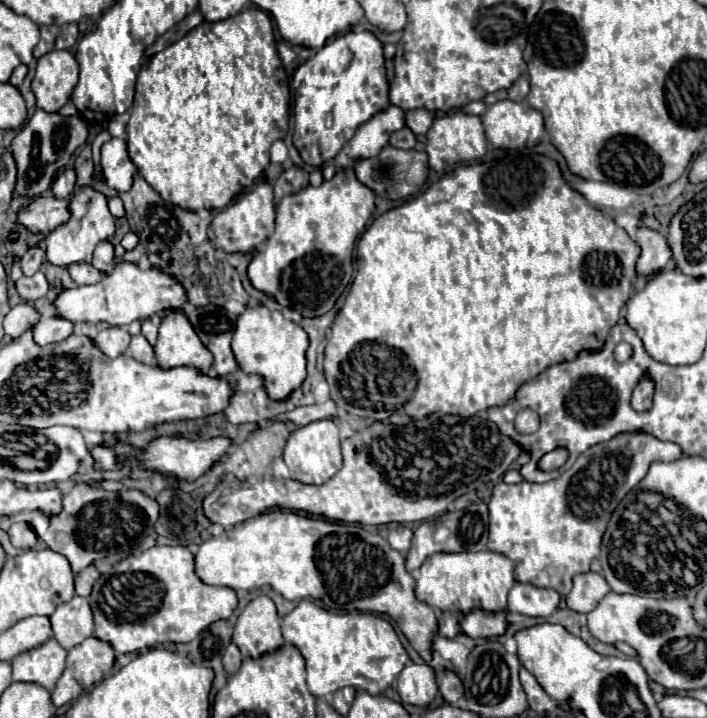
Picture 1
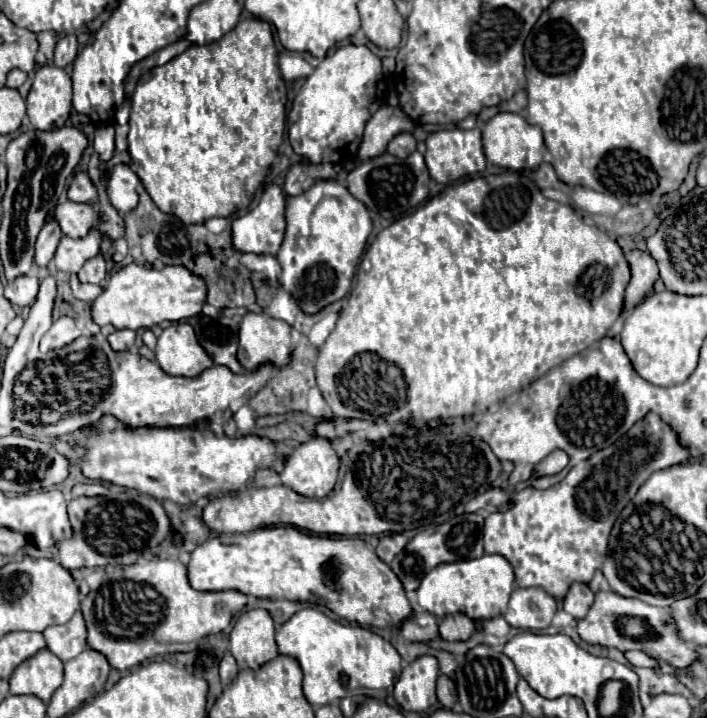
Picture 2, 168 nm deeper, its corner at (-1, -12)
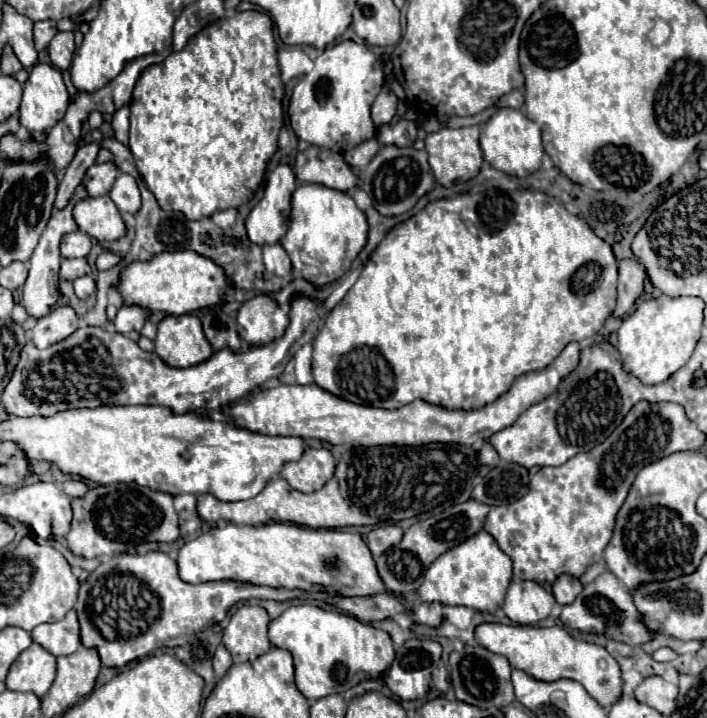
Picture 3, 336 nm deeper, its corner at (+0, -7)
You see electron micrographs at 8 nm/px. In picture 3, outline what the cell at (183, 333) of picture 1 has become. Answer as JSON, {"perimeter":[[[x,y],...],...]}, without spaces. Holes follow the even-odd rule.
{"perimeter":[[[169,315],[157,327],[155,353],[171,367],[191,367],[213,355],[197,315]]]}

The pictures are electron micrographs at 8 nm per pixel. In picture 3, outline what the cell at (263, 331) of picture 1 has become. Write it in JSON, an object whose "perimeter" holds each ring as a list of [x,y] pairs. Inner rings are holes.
{"perimeter":[[[257,295],[245,301],[237,313],[239,337],[249,345],[265,345],[279,339],[287,325],[287,313],[269,295]]]}

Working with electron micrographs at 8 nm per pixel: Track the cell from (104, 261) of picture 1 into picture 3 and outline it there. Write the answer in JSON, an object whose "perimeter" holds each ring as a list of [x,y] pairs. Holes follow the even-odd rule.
{"perimeter":[[[61,259],[61,269],[59,269],[59,277],[73,281],[77,277],[83,277],[89,273],[89,263],[87,259]]]}

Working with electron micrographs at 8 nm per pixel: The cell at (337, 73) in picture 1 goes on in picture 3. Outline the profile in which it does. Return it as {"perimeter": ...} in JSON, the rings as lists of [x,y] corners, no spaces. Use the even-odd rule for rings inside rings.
{"perimeter":[[[341,41],[327,47],[323,55],[315,59],[313,71],[303,75],[303,79],[293,89],[289,103],[293,131],[301,141],[337,153],[345,153],[359,143],[373,139],[377,127],[369,109],[379,95],[383,81],[383,63],[365,45],[355,41]]]}

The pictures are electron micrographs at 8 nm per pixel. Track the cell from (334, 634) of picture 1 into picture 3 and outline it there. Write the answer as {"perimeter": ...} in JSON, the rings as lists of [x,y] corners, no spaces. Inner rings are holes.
{"perimeter":[[[309,603],[291,605],[277,619],[273,619],[269,623],[269,641],[275,647],[287,649],[293,655],[295,685],[309,701],[317,701],[317,699],[333,695],[333,693],[345,693],[347,689],[357,685],[359,671],[367,673],[373,679],[381,677],[387,671],[387,667],[393,663],[393,657],[395,657],[391,637],[383,629],[375,629],[367,623],[357,621],[351,615],[345,615],[339,611],[325,611],[325,609],[321,609],[317,605],[309,605]]]}

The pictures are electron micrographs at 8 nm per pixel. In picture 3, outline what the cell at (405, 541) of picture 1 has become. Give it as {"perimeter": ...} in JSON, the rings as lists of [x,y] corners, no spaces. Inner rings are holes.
{"perimeter":[[[383,525],[383,527],[377,527],[373,529],[369,535],[367,535],[367,545],[371,549],[371,553],[377,557],[381,553],[385,553],[389,547],[397,545],[403,537],[403,529],[397,527],[397,525]]]}

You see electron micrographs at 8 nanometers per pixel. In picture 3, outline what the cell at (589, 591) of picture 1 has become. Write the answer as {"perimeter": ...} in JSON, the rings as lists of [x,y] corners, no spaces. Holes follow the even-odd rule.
{"perimeter":[[[561,575],[561,579],[557,579],[557,583],[553,583],[553,597],[561,605],[571,603],[581,591],[583,591],[581,581],[571,575]]]}

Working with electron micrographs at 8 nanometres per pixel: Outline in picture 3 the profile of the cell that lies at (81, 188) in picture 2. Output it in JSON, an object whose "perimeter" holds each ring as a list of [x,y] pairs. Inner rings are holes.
{"perimeter":[[[113,161],[89,167],[87,173],[85,173],[85,179],[83,179],[89,197],[107,195],[109,189],[113,187],[113,181],[115,181],[117,173],[119,173],[119,167]]]}

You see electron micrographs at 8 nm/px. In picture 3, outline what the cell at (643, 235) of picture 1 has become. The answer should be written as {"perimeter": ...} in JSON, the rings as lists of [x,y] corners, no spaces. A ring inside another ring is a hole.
{"perimeter":[[[637,259],[619,261],[619,287],[617,287],[617,307],[613,311],[615,317],[623,317],[631,311],[637,297],[643,293],[645,269],[639,265]]]}

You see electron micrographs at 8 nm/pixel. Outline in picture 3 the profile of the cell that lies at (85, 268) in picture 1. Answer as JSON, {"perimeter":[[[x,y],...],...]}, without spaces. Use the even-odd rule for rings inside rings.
{"perimeter":[[[83,275],[83,277],[75,279],[73,285],[75,285],[75,295],[79,299],[87,299],[87,297],[91,297],[95,293],[95,281],[89,275]]]}

